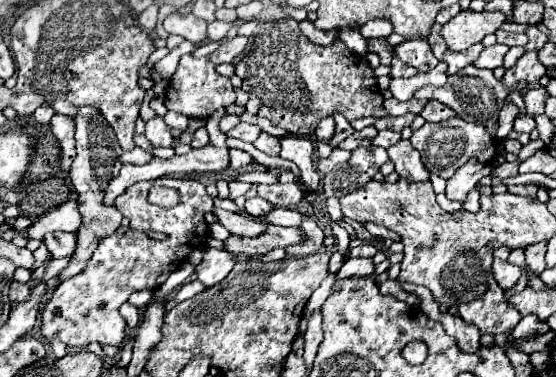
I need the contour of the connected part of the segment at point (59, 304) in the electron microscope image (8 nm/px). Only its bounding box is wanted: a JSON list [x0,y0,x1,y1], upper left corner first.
[42,178,214,348]

